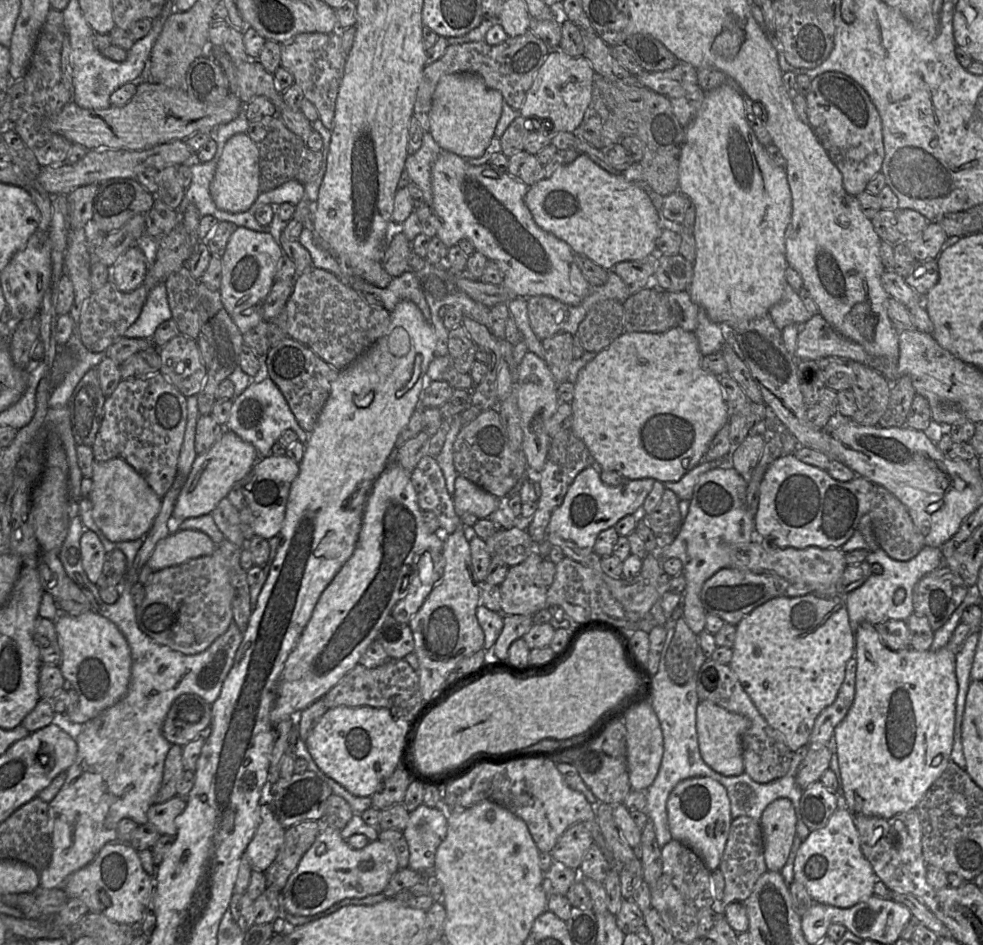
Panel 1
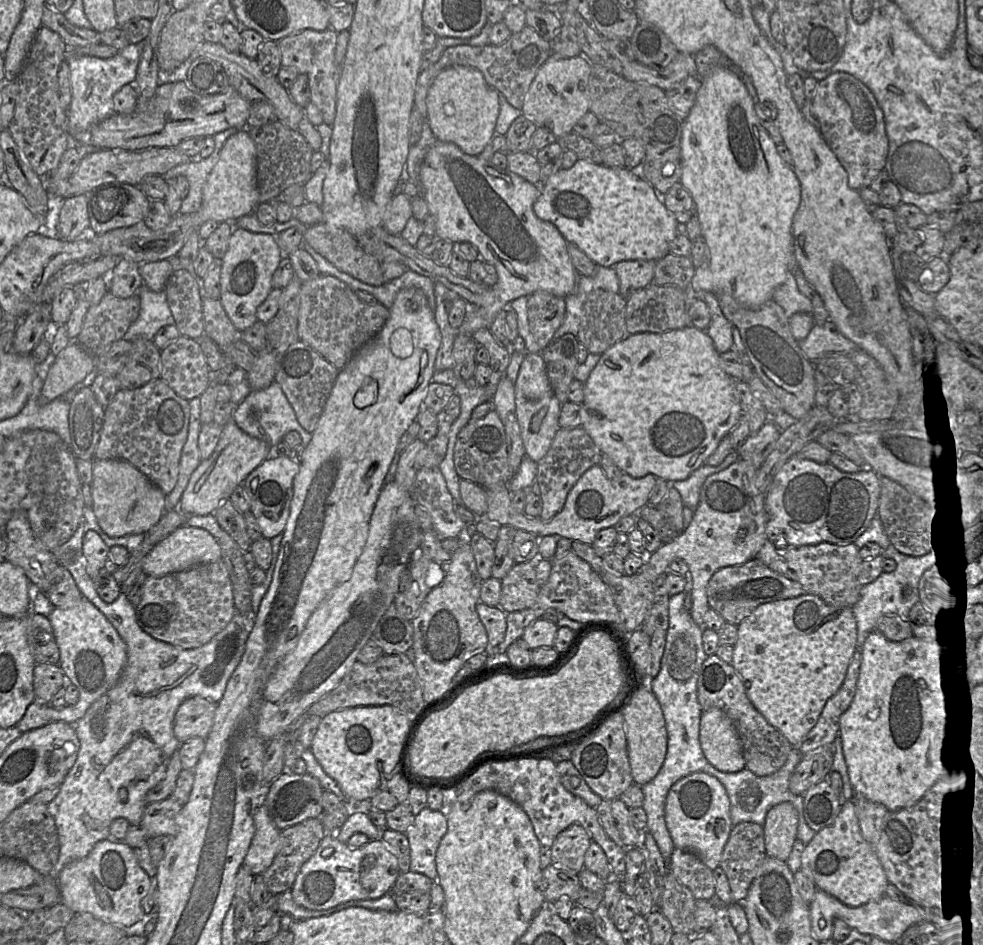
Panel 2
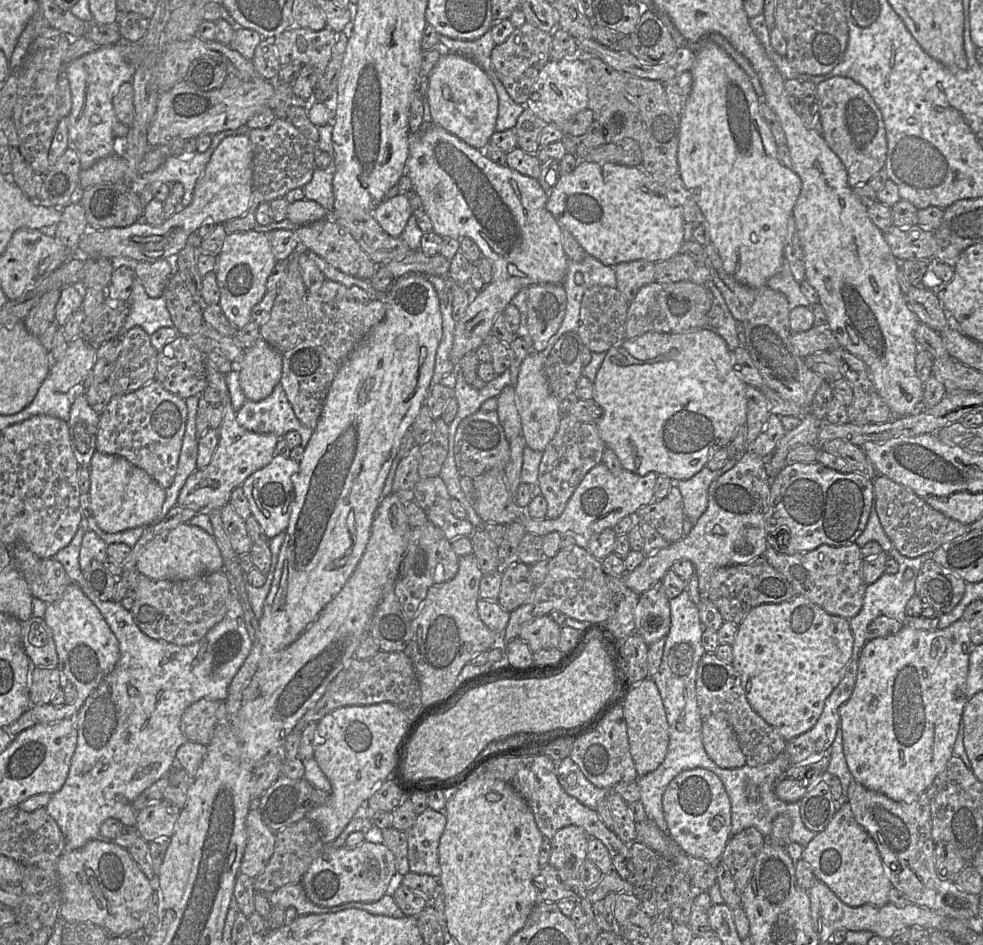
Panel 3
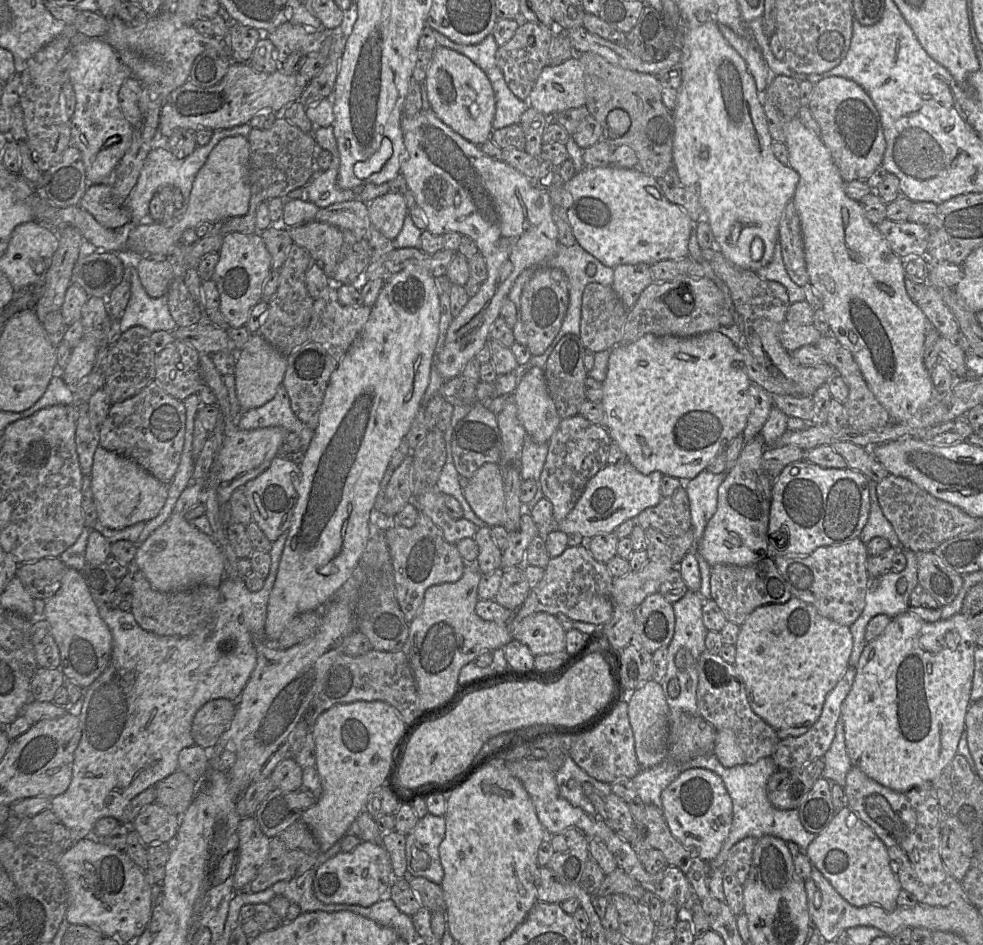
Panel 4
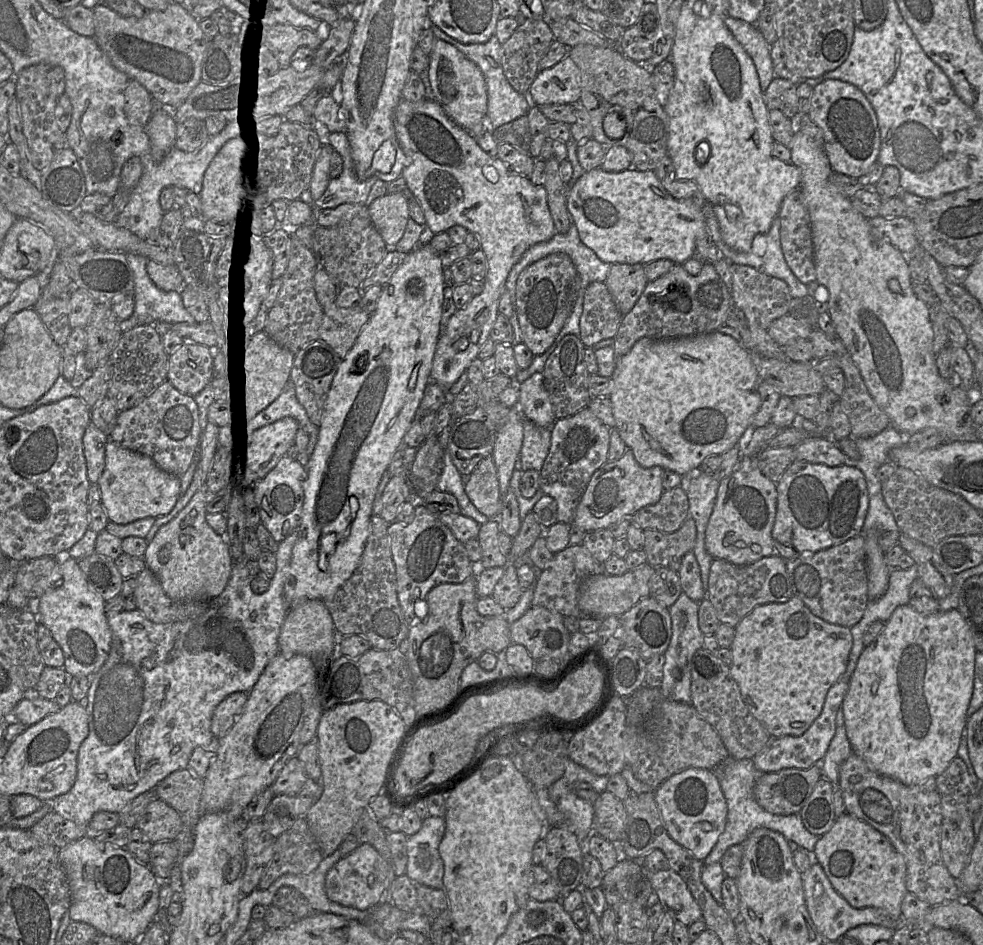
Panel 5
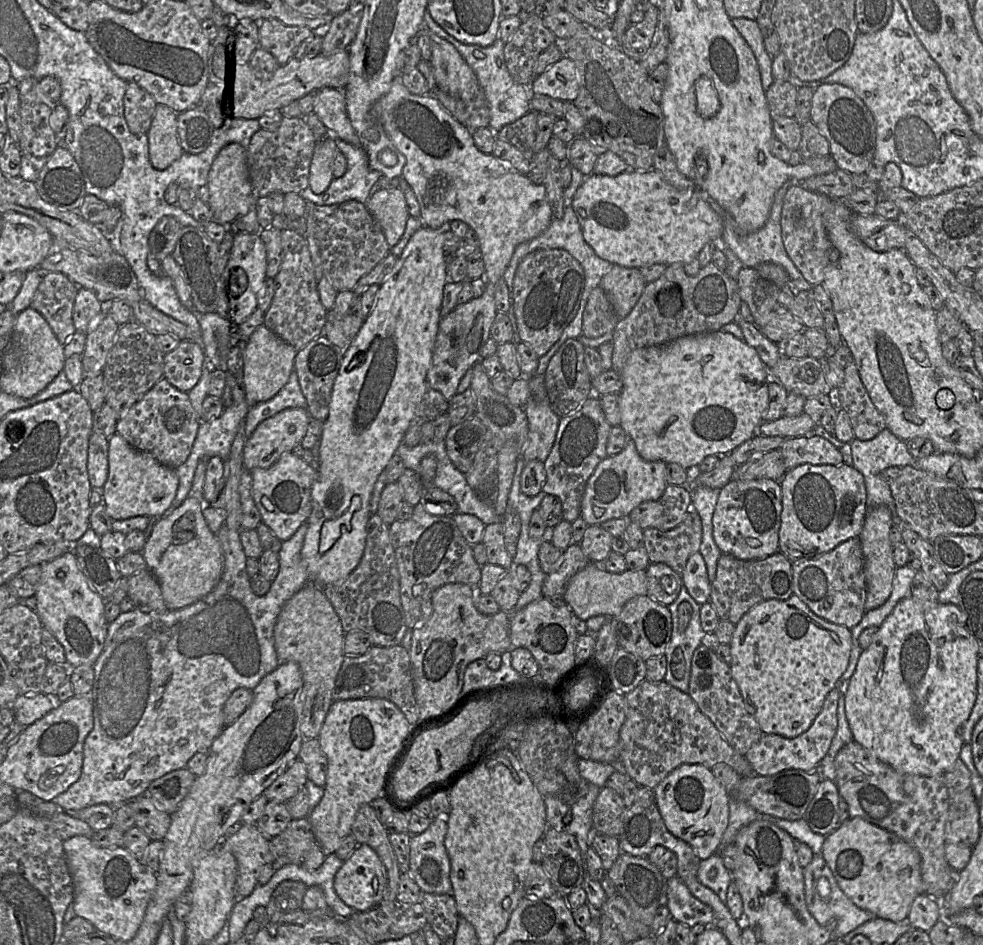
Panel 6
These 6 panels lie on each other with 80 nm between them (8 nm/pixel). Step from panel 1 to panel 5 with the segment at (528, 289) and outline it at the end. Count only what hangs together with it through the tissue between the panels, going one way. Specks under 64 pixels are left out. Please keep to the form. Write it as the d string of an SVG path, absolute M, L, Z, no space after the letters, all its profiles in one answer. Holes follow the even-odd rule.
M401 99L395 110L394 125L397 140L406 157L411 159L411 164L404 167L402 176L424 212L427 230L436 235L447 232L454 225L461 225L477 235L487 259L488 269L483 291L474 296L464 308L455 311L437 342L430 379L448 390L471 362L478 358L481 348L489 338L499 314L500 296L506 289L506 280L512 267L531 246L550 240L556 234L556 229L545 187L534 185L529 177L515 173L498 157L489 156L479 147L476 138L456 125L433 99L418 102ZM485 166L492 166L497 170L499 179L496 183L485 178Z

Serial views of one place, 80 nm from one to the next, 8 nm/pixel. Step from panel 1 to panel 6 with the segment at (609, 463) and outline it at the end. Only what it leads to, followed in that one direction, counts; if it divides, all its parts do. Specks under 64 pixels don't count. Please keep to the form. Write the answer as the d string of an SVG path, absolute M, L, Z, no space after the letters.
M720 330L635 349L621 374L620 427L635 442L641 458L649 462L677 463L688 469L709 455L729 454L758 434L769 404L768 382L772 378L768 369L753 347Z

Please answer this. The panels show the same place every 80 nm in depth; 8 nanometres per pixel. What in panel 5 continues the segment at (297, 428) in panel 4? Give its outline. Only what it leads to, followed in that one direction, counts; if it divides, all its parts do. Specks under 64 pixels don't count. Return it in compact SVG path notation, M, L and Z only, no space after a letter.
M290 379L274 401L253 411L246 417L243 431L250 431L260 424L272 423L284 417L296 419L300 429L307 432L309 443L305 452L311 455L317 443L319 426L314 425L309 419L305 408L296 397L295 385Z

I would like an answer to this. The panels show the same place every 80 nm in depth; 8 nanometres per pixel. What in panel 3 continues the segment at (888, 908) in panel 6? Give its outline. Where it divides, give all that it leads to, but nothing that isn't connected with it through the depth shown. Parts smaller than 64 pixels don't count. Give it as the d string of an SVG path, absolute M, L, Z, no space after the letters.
M848 801L838 808L826 828L816 833L803 848L801 859L809 863L817 880L825 883L850 907L865 904L884 906L890 902L889 892L893 884L889 870L882 861L876 842L857 822Z

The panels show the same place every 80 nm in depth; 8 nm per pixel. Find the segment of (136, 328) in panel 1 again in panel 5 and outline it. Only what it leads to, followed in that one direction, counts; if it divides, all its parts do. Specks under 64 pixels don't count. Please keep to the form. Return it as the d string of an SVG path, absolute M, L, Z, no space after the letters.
M130 264L129 267L134 282L134 311L128 319L120 321L121 331L126 331L140 325L155 323L198 324L194 317L192 317L183 306L181 293L157 289L148 278L145 265L137 264L135 272Z

